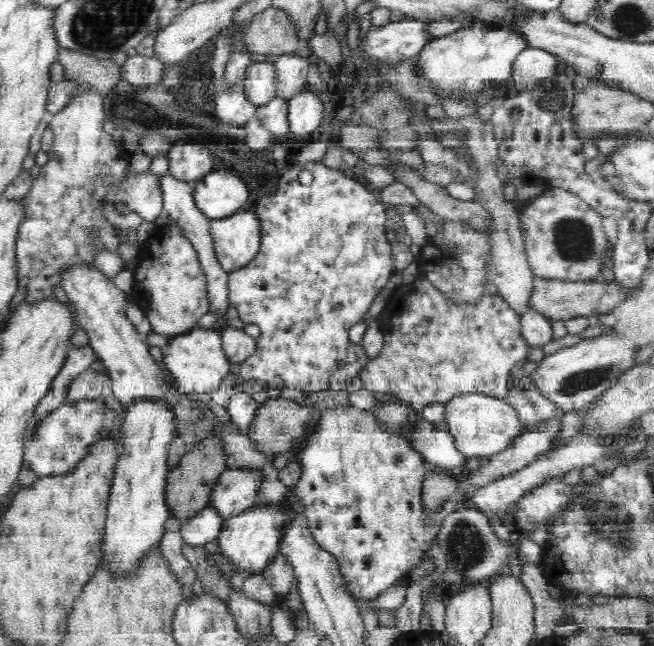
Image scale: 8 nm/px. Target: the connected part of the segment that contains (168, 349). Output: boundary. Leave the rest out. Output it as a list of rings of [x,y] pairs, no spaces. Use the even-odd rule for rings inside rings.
[[[191,329],[170,338],[161,348],[164,368],[172,374],[180,391],[186,394],[210,393],[219,388],[230,371],[230,363],[222,353],[221,334],[210,329]]]

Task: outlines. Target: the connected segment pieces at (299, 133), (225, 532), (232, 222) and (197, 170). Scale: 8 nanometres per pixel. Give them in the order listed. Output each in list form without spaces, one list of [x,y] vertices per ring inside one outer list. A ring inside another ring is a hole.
[[[309,89],[287,100],[288,130],[294,143],[309,144],[314,132],[322,124],[324,105],[317,94]]]
[[[258,506],[224,520],[223,528],[215,539],[219,553],[226,556],[243,577],[261,574],[277,556],[284,520],[283,512]]]
[[[243,209],[221,219],[211,219],[215,255],[228,274],[254,260],[260,246],[259,228],[255,213]]]
[[[176,143],[168,150],[168,172],[177,179],[192,182],[213,170],[213,158],[198,145]]]

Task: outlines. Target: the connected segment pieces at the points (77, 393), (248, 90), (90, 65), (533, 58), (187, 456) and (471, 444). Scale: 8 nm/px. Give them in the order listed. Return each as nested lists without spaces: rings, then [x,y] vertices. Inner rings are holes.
[[[96,371],[81,372],[68,384],[63,404],[96,401],[101,396],[102,384],[107,379],[105,374],[96,373]]]
[[[252,62],[244,78],[244,92],[257,107],[276,97],[276,68],[270,62]]]
[[[62,49],[57,62],[65,67],[66,80],[74,81],[78,86],[88,86],[91,92],[98,93],[103,99],[116,91],[122,82],[123,66],[114,59],[81,56]]]
[[[527,47],[514,59],[511,86],[518,92],[537,88],[540,78],[554,74],[556,59],[558,58],[544,50]]]
[[[208,439],[200,442],[180,456],[178,464],[169,469],[165,481],[165,504],[169,516],[184,521],[194,518],[198,512],[204,511],[209,504],[209,497],[213,487],[217,484],[220,472],[224,472],[224,455],[219,452],[218,442]]]
[[[468,393],[454,396],[445,403],[444,420],[450,436],[454,439],[454,446],[464,458],[473,456],[488,458],[500,450],[504,450],[514,436],[520,435],[520,423],[514,409],[506,399]]]

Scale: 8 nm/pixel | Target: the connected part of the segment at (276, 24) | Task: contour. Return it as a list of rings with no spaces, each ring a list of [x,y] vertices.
[[[268,6],[254,16],[245,34],[245,51],[261,55],[289,55],[299,48],[292,23],[280,9]]]

